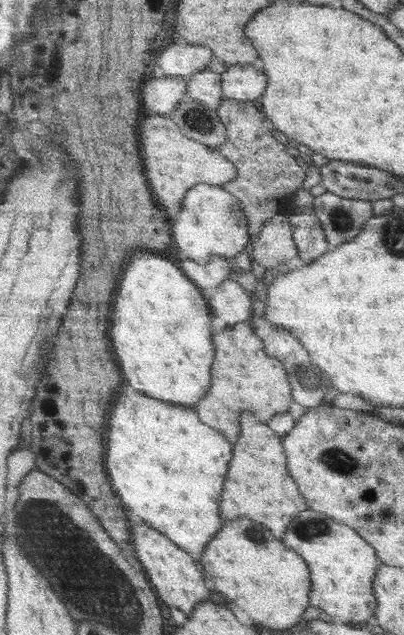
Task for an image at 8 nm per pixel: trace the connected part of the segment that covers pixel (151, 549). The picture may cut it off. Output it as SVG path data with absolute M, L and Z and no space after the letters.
M135 519L132 530L135 532L134 545L138 559L151 577L151 583L155 584L159 595L162 595L164 603L187 611L187 615L193 615L197 605L211 597L211 589L207 587L200 564L189 551L173 543L174 540L170 536L155 529L151 524Z

